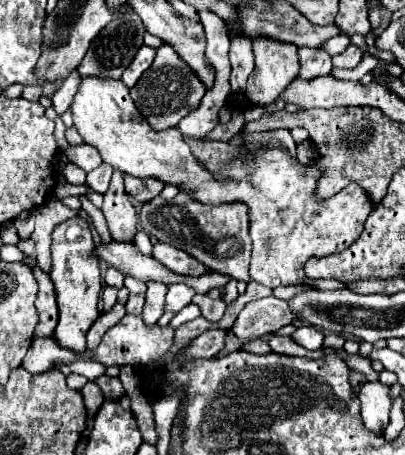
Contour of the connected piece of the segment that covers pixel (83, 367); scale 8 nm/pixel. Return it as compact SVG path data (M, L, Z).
M77 360L75 364L63 366L63 368L59 368L59 370L61 370L65 376L67 376L69 372L75 372L75 374L83 374L83 376L87 376L89 380L95 380L97 376L105 374L105 366L99 364L99 362L93 362L93 360Z

